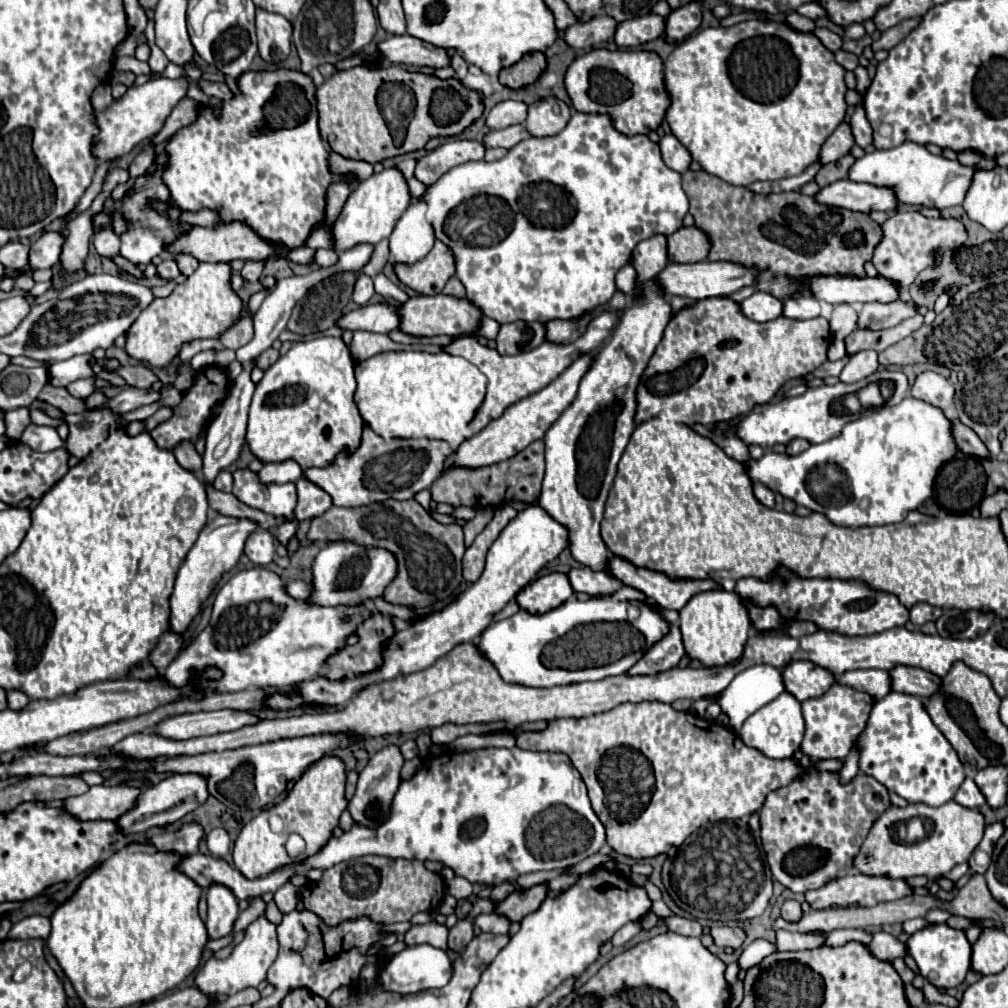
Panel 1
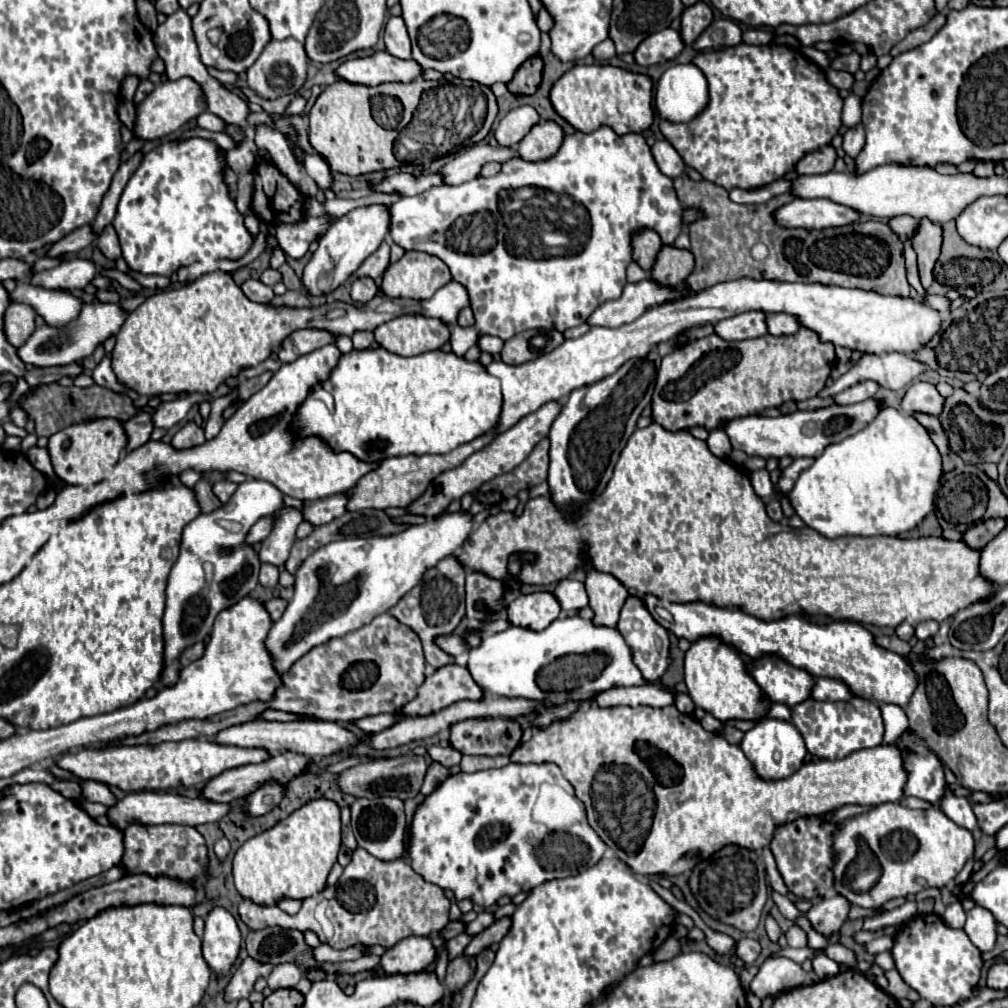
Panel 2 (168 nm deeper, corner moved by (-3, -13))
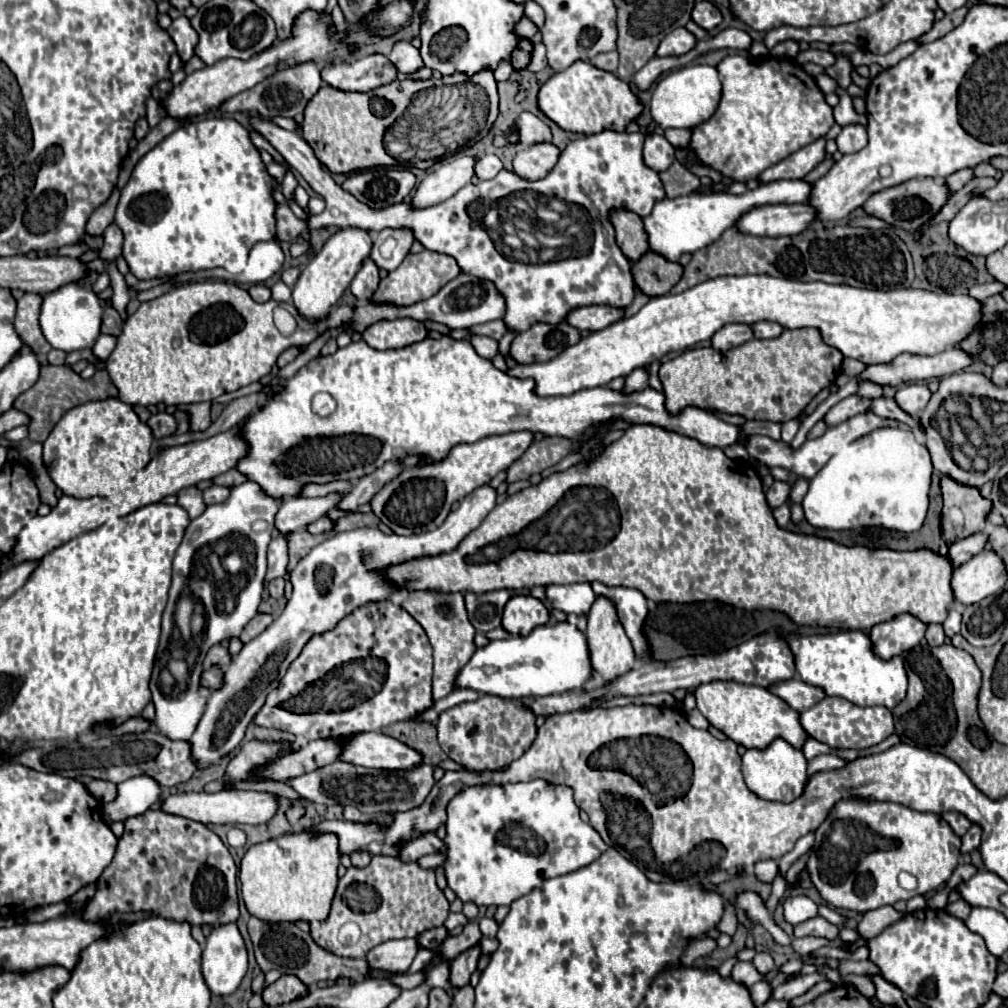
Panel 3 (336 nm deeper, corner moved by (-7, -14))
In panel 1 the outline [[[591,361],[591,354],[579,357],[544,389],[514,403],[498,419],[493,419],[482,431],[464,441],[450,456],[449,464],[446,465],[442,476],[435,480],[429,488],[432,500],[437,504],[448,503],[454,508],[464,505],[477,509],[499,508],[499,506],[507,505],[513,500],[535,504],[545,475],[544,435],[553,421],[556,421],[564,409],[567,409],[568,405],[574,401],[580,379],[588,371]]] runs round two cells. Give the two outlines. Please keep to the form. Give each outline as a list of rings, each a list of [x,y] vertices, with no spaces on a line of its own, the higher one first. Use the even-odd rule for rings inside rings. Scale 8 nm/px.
[[[591,354],[579,357],[544,389],[508,407],[498,419],[490,421],[482,431],[476,433],[471,439],[464,441],[458,449],[455,449],[450,456],[449,465],[465,469],[487,467],[487,465],[511,459],[530,443],[538,439],[543,440],[549,426],[574,401],[580,379],[588,371],[591,361]]]
[[[538,439],[511,459],[487,465],[487,467],[465,469],[451,467],[448,464],[442,476],[433,482],[429,490],[432,493],[432,500],[437,504],[448,503],[454,508],[463,505],[477,509],[499,508],[499,506],[507,505],[513,500],[535,504],[541,491],[544,475],[545,443]]]

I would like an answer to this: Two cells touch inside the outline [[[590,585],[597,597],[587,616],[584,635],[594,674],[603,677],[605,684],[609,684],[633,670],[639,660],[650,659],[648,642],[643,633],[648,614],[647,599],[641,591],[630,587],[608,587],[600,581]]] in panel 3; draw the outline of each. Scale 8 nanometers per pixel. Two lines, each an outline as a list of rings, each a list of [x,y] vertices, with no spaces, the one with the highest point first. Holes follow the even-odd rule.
[[[594,581],[590,585],[595,595],[606,598],[615,606],[621,626],[639,660],[650,659],[648,642],[643,633],[644,620],[648,614],[647,599],[643,593],[630,587],[608,587],[600,581]]]
[[[596,597],[589,611],[589,616],[587,616],[587,627],[584,635],[587,639],[592,670],[594,674],[603,677],[605,684],[612,683],[617,678],[622,678],[623,674],[633,670],[636,662],[639,661],[629,637],[621,626],[615,606],[606,598]]]

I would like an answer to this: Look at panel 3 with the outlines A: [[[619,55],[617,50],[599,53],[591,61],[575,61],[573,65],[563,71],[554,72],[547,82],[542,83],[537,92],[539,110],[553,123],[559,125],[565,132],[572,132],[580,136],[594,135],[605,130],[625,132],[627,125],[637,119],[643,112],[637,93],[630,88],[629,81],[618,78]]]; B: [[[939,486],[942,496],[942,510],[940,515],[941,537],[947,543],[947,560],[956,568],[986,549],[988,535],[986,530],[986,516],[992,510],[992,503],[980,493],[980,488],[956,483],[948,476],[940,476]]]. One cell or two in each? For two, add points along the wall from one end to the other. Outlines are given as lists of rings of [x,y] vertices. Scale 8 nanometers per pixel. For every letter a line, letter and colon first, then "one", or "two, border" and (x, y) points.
A: two, border (590, 61), (598, 68), (608, 70), (616, 75)
B: two, border (984, 532), (970, 534), (948, 545)

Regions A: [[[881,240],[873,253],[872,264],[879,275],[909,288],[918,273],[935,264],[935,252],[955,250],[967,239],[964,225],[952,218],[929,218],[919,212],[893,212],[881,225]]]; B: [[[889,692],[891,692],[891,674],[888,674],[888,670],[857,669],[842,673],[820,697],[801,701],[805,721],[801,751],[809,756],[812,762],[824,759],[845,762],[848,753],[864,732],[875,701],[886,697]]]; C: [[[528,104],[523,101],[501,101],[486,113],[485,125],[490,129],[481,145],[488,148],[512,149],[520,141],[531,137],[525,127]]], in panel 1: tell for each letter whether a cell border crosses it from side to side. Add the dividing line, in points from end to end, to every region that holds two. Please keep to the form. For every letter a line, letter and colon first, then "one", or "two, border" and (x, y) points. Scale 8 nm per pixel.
A: one
B: two, border (835, 682), (837, 681), (862, 690), (875, 700)
C: two, border (524, 124), (516, 123), (504, 128), (490, 130)

